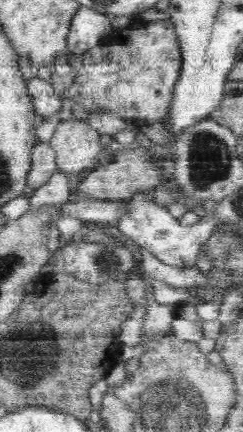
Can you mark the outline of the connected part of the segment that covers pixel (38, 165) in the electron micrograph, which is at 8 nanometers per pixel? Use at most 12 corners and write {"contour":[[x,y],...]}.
{"contour":[[38,141],[31,151],[26,187],[42,187],[56,172],[52,148]]}

